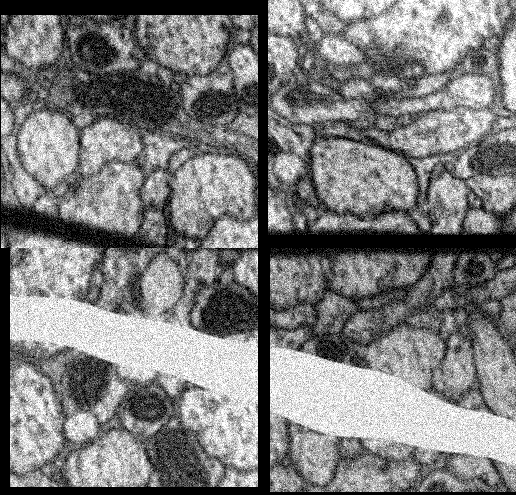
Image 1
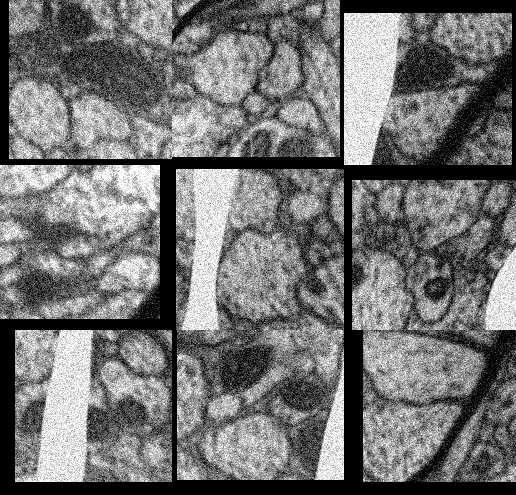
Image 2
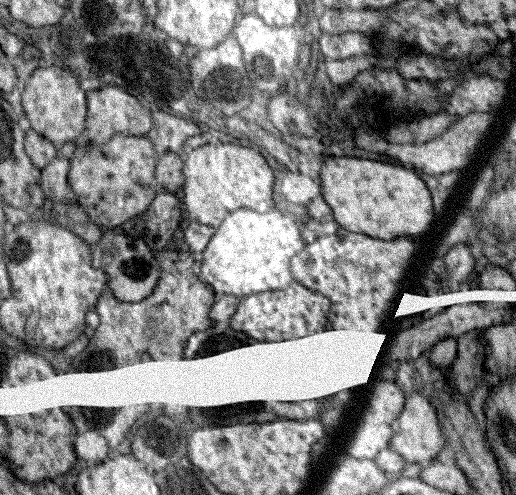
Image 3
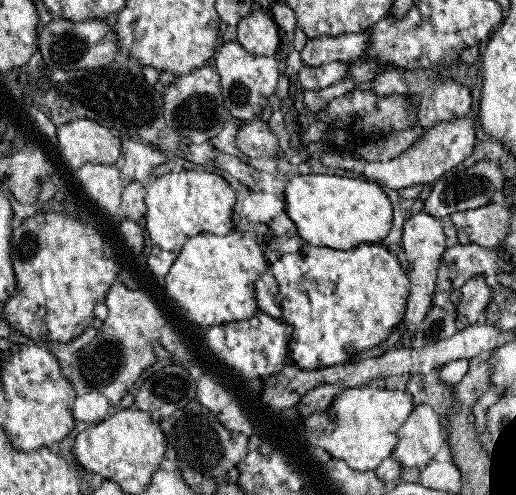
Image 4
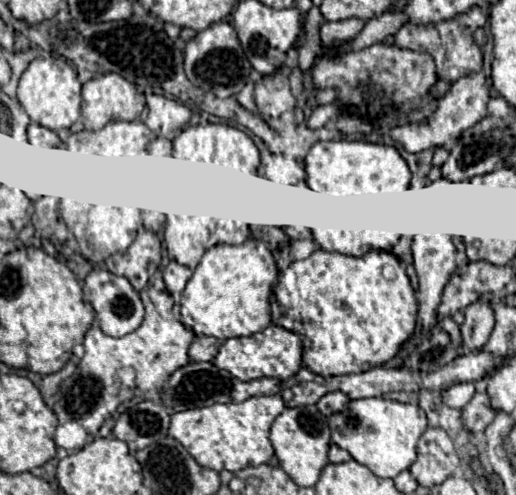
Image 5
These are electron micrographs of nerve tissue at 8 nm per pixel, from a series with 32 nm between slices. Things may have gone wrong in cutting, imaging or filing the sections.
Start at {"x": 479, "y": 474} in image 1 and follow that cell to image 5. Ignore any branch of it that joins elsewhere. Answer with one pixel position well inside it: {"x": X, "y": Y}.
{"x": 456, "y": 491}

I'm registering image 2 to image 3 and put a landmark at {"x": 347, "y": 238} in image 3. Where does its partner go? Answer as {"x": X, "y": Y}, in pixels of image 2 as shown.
{"x": 386, "y": 407}

